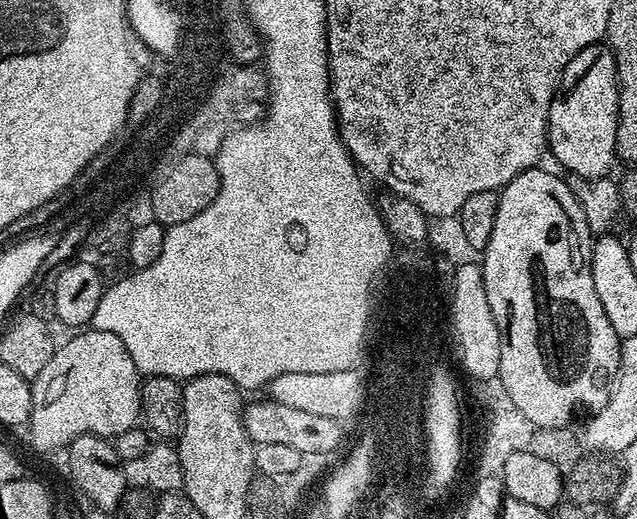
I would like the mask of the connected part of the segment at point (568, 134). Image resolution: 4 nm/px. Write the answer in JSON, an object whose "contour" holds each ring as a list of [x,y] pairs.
{"contour":[[[601,42],[586,46],[566,66],[556,97],[552,100],[548,115],[547,151],[565,168],[565,173],[581,176],[584,180],[602,178],[611,173],[612,163],[617,163],[616,131],[620,121],[620,85],[616,79],[616,59],[607,43]]]}

